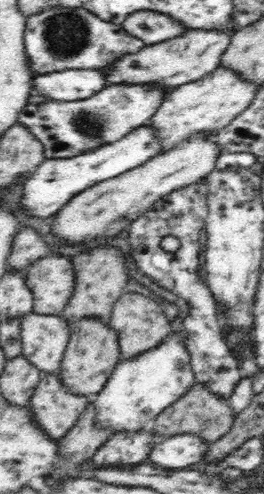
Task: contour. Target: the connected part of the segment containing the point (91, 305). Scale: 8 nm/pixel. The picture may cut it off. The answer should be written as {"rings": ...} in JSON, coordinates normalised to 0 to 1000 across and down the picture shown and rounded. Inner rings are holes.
{"rings":[[[367,498],[265,522],[284,555],[280,591],[227,636],[261,662],[311,644],[409,648],[432,613],[477,591],[492,567],[473,518],[439,500]]]}

